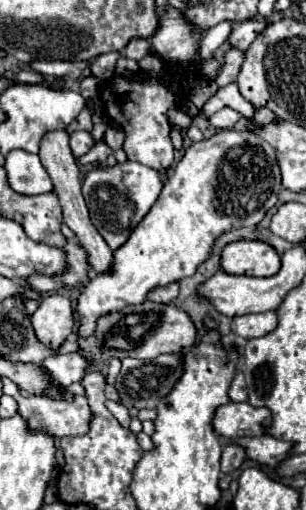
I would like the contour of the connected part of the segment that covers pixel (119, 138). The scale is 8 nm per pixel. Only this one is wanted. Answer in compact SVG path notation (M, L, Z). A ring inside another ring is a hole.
M109 126L103 140L111 150L119 150L123 146L123 130L117 126Z

